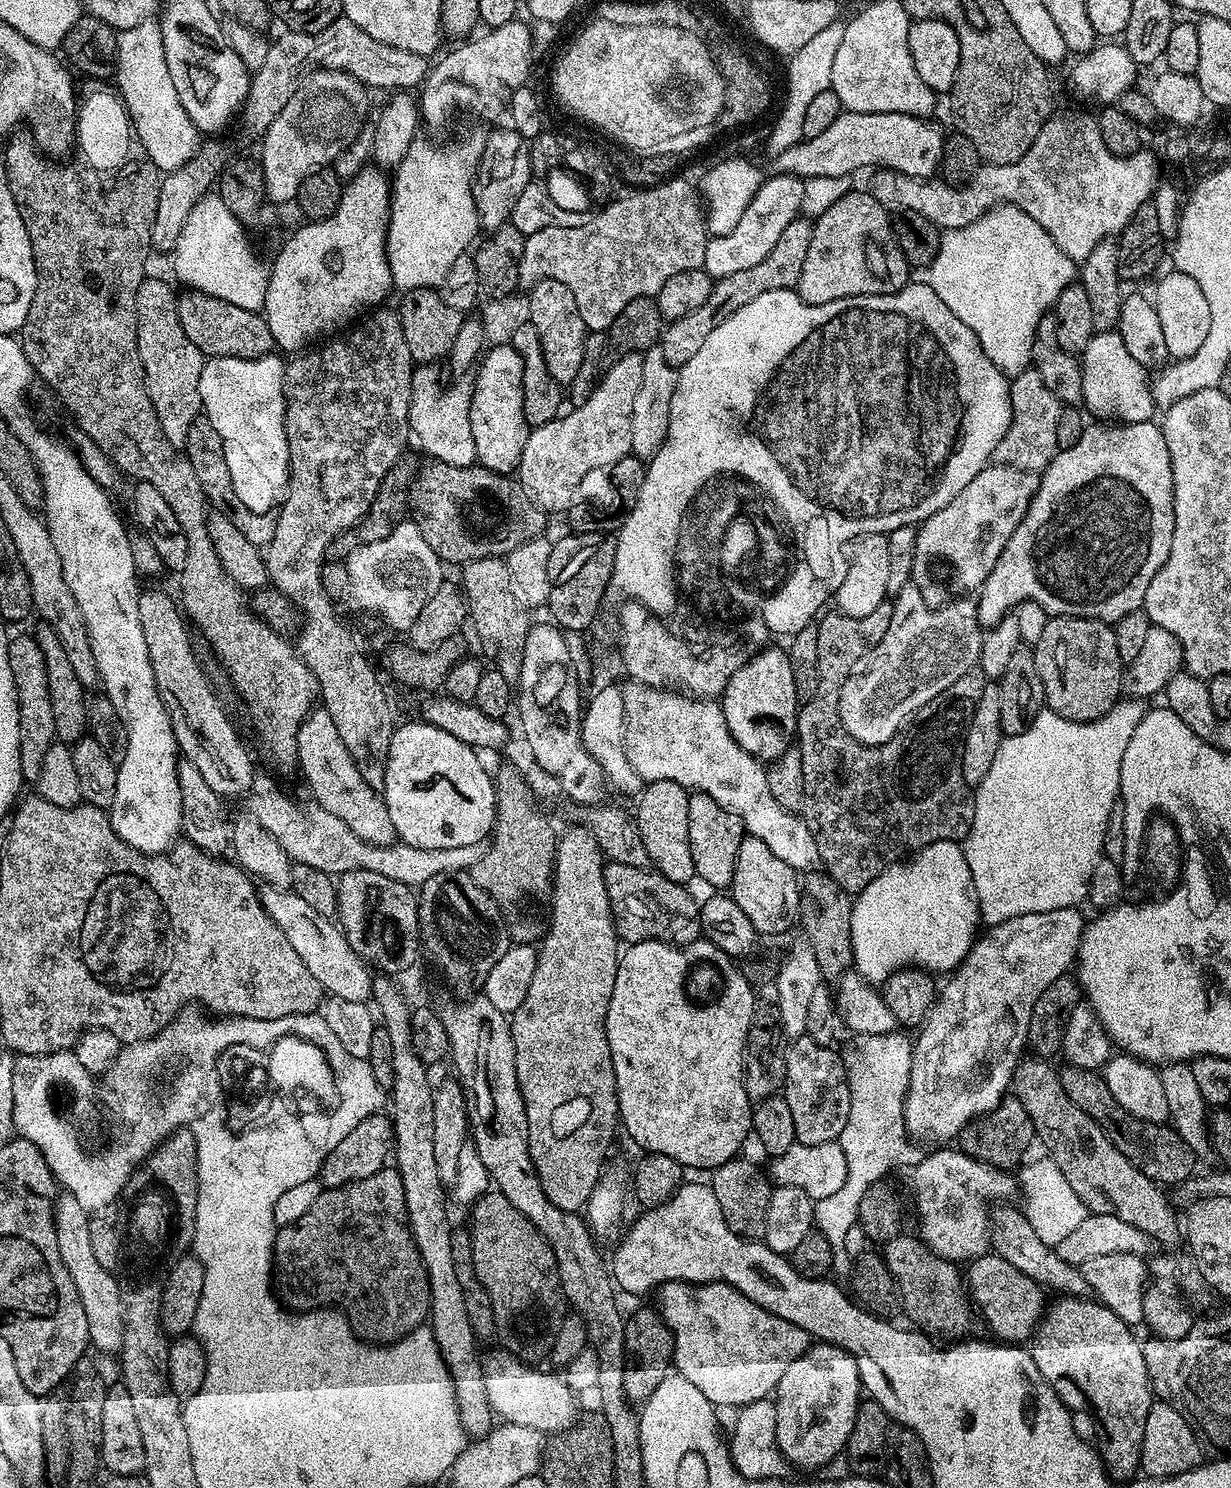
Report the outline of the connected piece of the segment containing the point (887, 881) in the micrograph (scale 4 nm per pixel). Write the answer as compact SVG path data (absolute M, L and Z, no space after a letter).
M954 840L934 842L897 864L891 864L862 891L855 893L851 906L850 938L854 970L873 986L884 985L896 972L909 966L932 974L951 973L968 956L978 936L976 927L982 924L970 866L966 866L963 847Z

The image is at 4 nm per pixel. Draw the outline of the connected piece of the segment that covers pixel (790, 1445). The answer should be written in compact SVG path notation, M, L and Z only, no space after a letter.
M816 1342L794 1362L778 1382L776 1402L776 1447L785 1461L796 1468L820 1468L848 1447L848 1435L854 1430L854 1418L862 1399L862 1387L855 1358L837 1344Z

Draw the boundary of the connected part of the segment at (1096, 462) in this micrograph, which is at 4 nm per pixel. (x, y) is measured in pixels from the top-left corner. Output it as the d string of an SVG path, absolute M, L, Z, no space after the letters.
M1152 420L1137 424L1117 422L1092 422L1072 445L1061 447L1056 457L1048 464L1040 476L1040 485L1022 518L1018 522L1018 530L1010 534L1010 542L1002 550L998 562L994 562L994 570L986 578L986 582L978 590L976 613L981 629L993 628L1002 617L1009 615L1017 604L1023 600L1038 602L1052 616L1089 616L1092 620L1115 622L1126 614L1143 609L1146 589L1150 587L1150 578L1158 574L1158 570L1166 562L1170 554L1170 542L1174 538L1174 482L1170 466L1170 450L1166 450L1166 438L1163 427Z

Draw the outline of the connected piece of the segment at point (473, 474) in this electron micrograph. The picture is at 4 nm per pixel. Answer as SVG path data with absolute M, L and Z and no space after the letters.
M432 460L416 476L410 487L410 520L422 530L422 538L430 542L430 550L438 554L445 565L463 566L471 560L507 557L509 552L526 542L543 537L546 513L520 489L519 483L511 475L491 472L489 468L473 466L459 468Z

